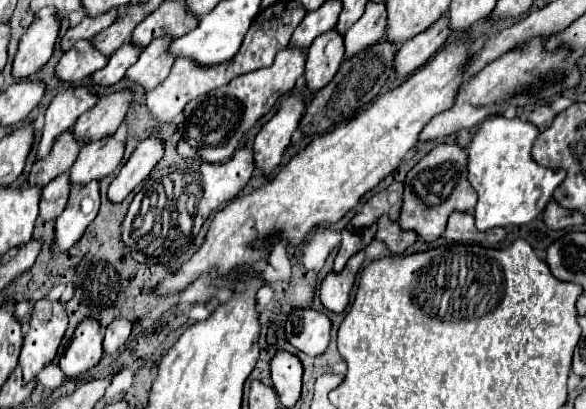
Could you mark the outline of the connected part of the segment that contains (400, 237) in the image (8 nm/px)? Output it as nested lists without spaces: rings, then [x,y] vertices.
[[[381,217],[377,221],[377,239],[383,241],[393,255],[401,255],[409,245],[417,241],[417,235],[413,231],[401,231],[395,221]]]

